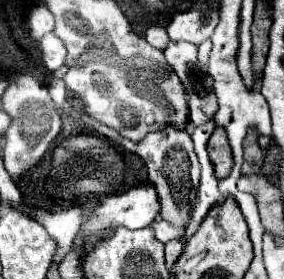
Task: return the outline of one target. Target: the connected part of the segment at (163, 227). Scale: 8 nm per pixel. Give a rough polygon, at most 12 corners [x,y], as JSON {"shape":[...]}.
{"shape":[[154,222],[152,228],[160,242],[182,240],[186,230],[170,222]]}

